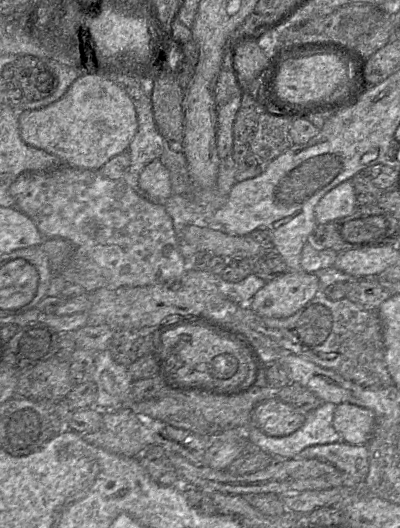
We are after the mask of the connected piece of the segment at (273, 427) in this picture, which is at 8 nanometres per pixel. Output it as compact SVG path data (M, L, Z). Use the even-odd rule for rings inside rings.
M271 398L254 408L251 424L268 436L283 437L298 430L306 414L278 398Z

